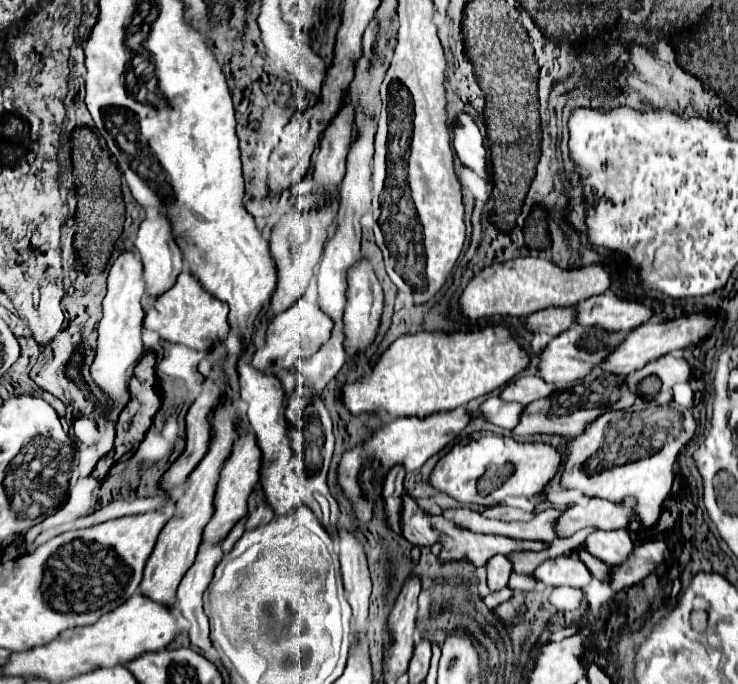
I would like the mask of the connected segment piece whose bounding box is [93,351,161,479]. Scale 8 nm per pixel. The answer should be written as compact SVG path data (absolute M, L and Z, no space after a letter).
M147 351L139 361L137 365L133 367L133 377L129 381L129 393L131 393L131 399L129 403L125 405L125 409L121 411L119 419L117 419L117 427L115 427L115 443L113 443L113 449L97 463L95 471L93 471L93 477L95 479L103 479L109 469L119 463L119 461L125 461L133 455L135 447L143 441L147 429L151 427L153 423L153 417L155 413L159 411L161 407L161 389L159 389L159 379L155 375L155 353L153 351Z

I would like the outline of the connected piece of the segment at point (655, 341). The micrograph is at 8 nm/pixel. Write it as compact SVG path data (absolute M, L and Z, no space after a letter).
M689 315L689 317L681 317L675 321L659 321L657 317L651 317L647 323L643 323L641 327L635 327L601 363L599 369L613 373L613 375L629 375L637 369L641 369L643 365L647 365L653 359L663 357L663 353L669 351L679 351L685 349L689 345L697 345L701 339L705 339L711 331L713 331L715 319L707 317L707 315Z

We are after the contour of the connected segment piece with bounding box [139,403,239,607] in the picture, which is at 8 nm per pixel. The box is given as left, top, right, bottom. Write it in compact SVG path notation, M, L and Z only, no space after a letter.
M227 403L227 407L223 407L223 411L215 411L215 419L211 419L211 425L215 427L215 431L213 431L215 439L213 439L207 455L203 457L203 461L189 475L191 483L189 483L185 495L177 501L173 517L169 519L167 527L163 527L153 553L147 559L139 591L145 597L149 597L151 601L155 601L155 603L161 603L165 607L173 607L175 605L175 591L177 591L183 575L187 573L187 569L195 561L195 555L197 555L199 545L201 545L203 527L205 527L207 519L211 519L211 511L213 511L215 475L219 473L219 467L223 465L223 459L227 459L225 457L227 455L227 447L231 445L231 439L235 435L235 419L239 419L239 413L231 407L231 403Z

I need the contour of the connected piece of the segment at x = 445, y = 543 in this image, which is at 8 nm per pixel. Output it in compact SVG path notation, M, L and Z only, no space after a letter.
M403 497L401 523L403 523L403 537L409 543L413 543L413 545L435 545L435 543L441 543L441 553L439 553L439 561L441 563L465 559L465 561L473 563L475 567L483 567L487 563L487 559L491 559L491 555L497 555L497 553L507 555L507 553L517 551L517 549L539 551L539 549L547 547L547 543L541 543L541 541L517 541L517 539L509 539L509 537L501 537L501 535L477 535L477 533L471 533L467 529L459 529L451 521L447 521L445 517L425 515L421 511L421 507L411 497Z

